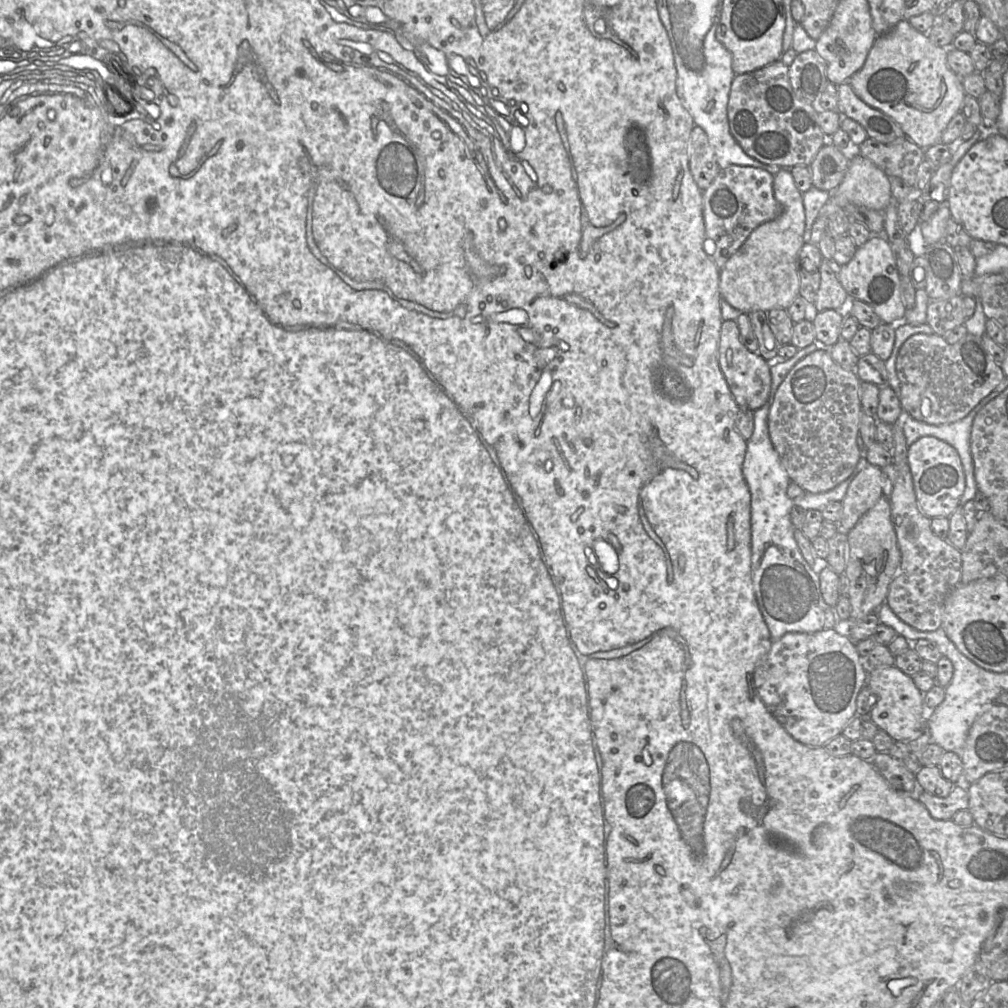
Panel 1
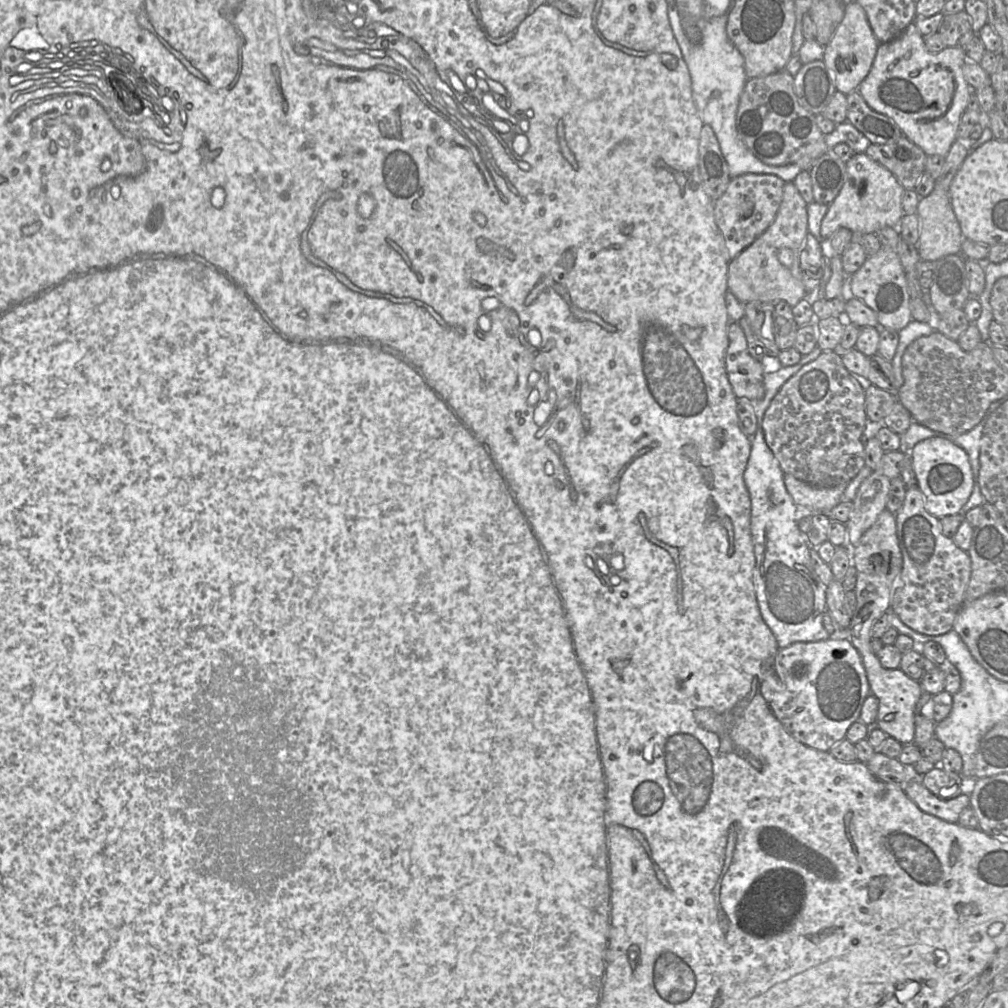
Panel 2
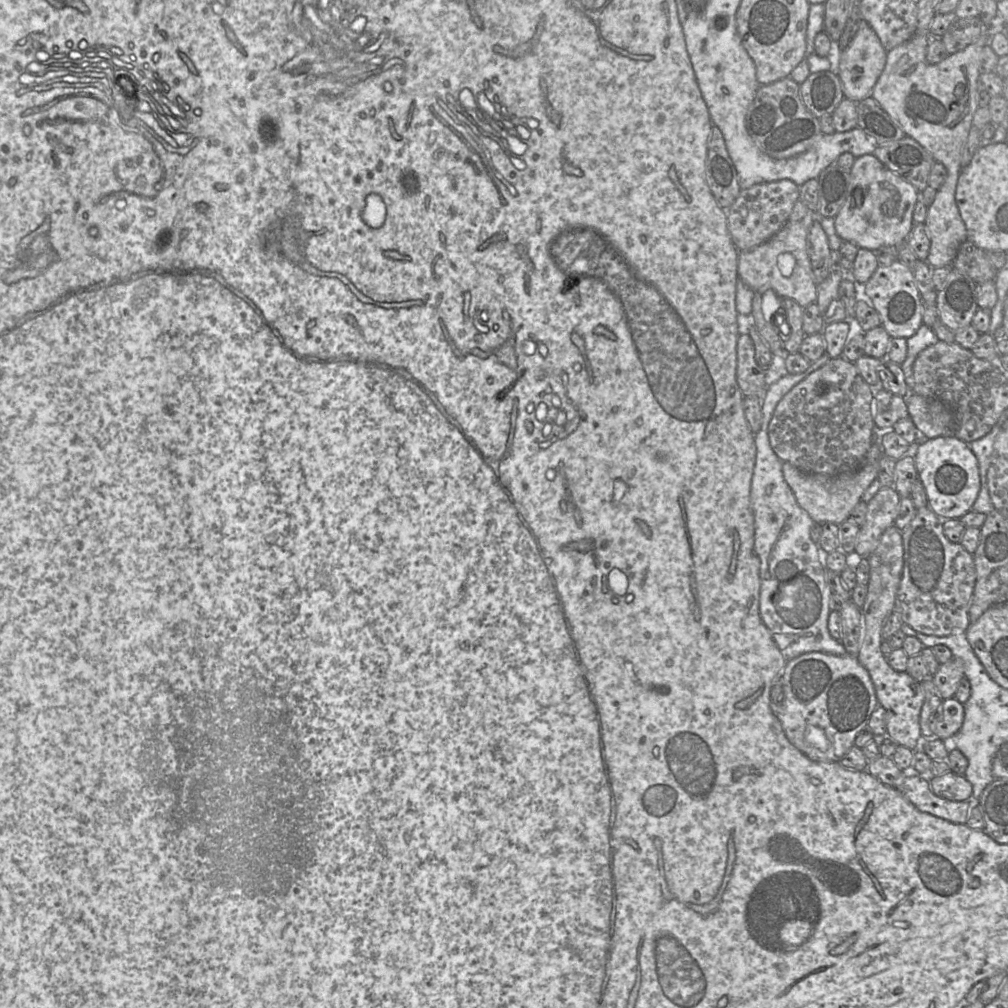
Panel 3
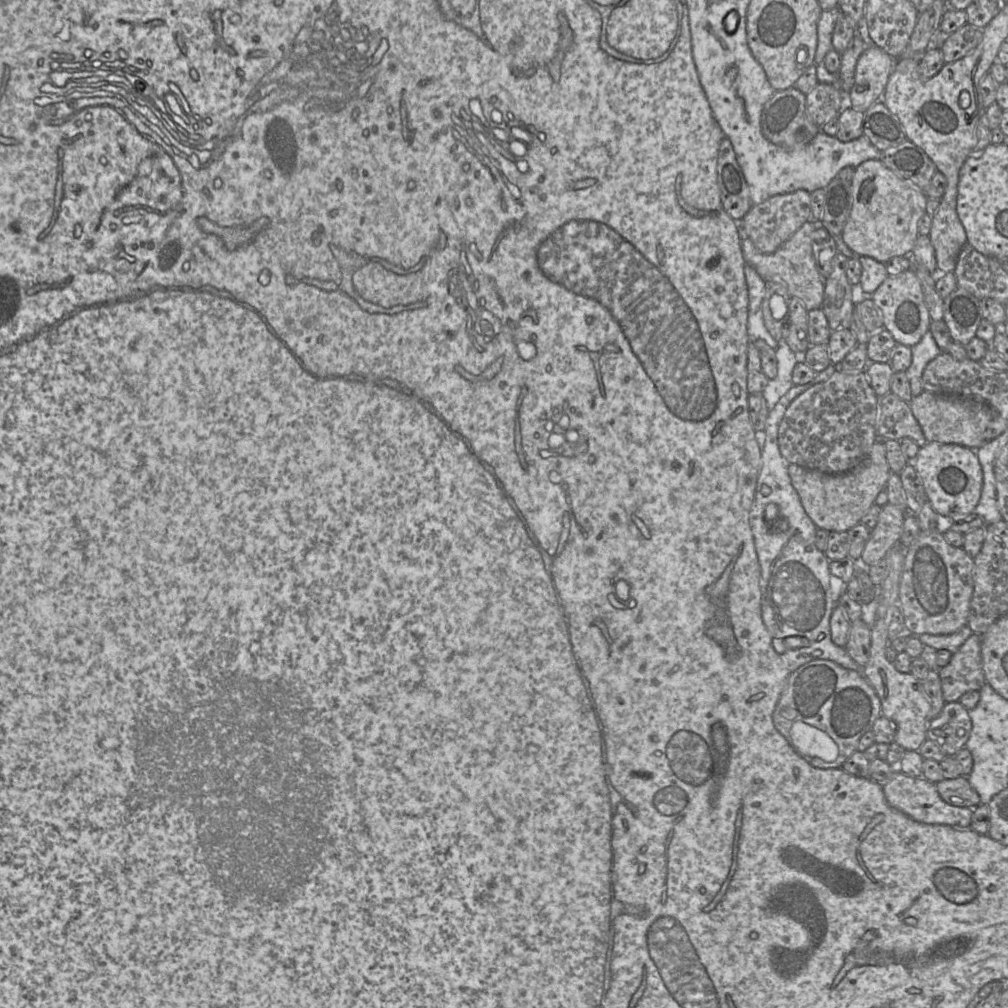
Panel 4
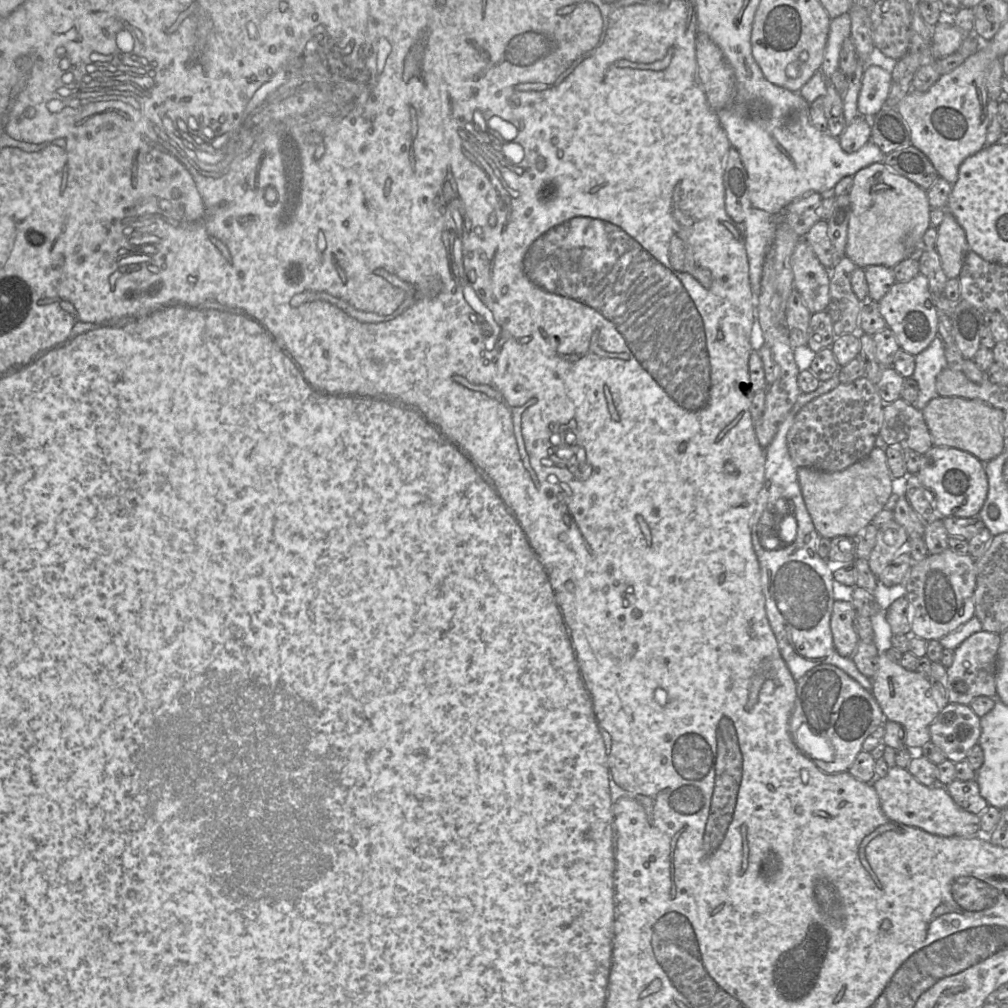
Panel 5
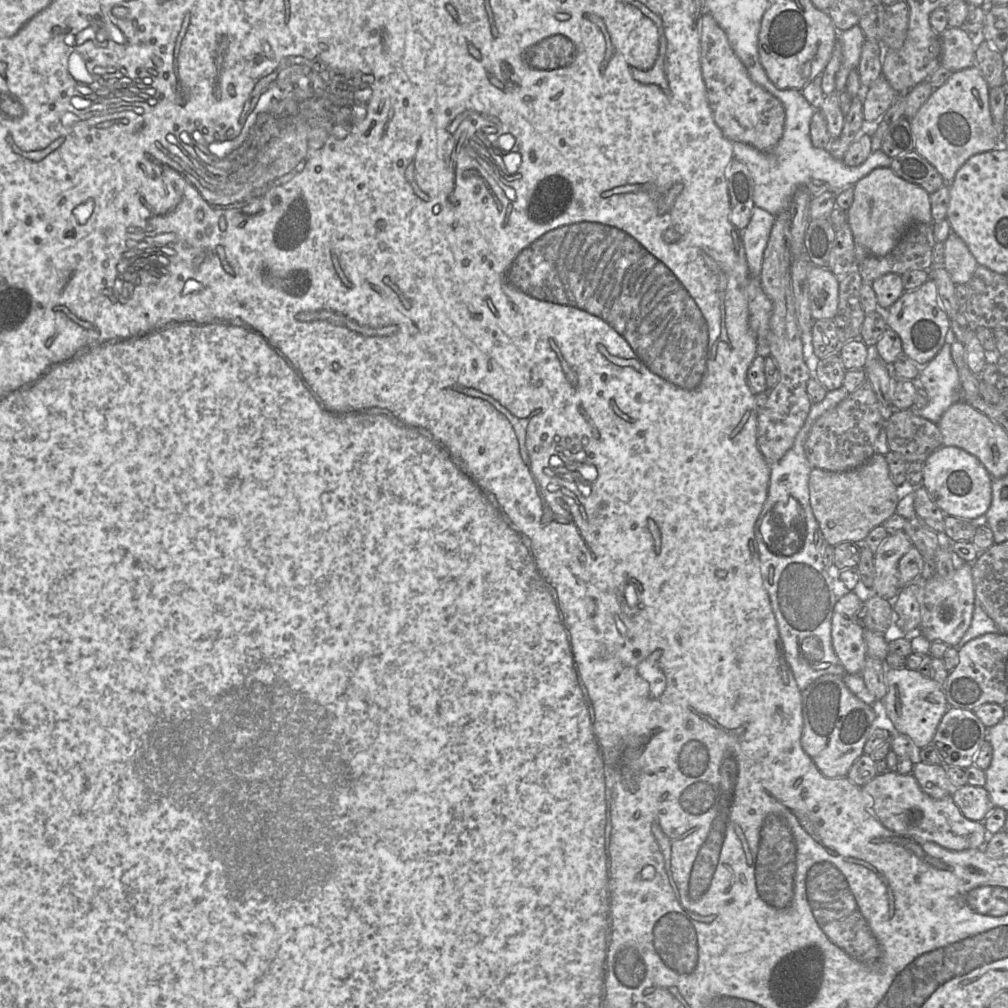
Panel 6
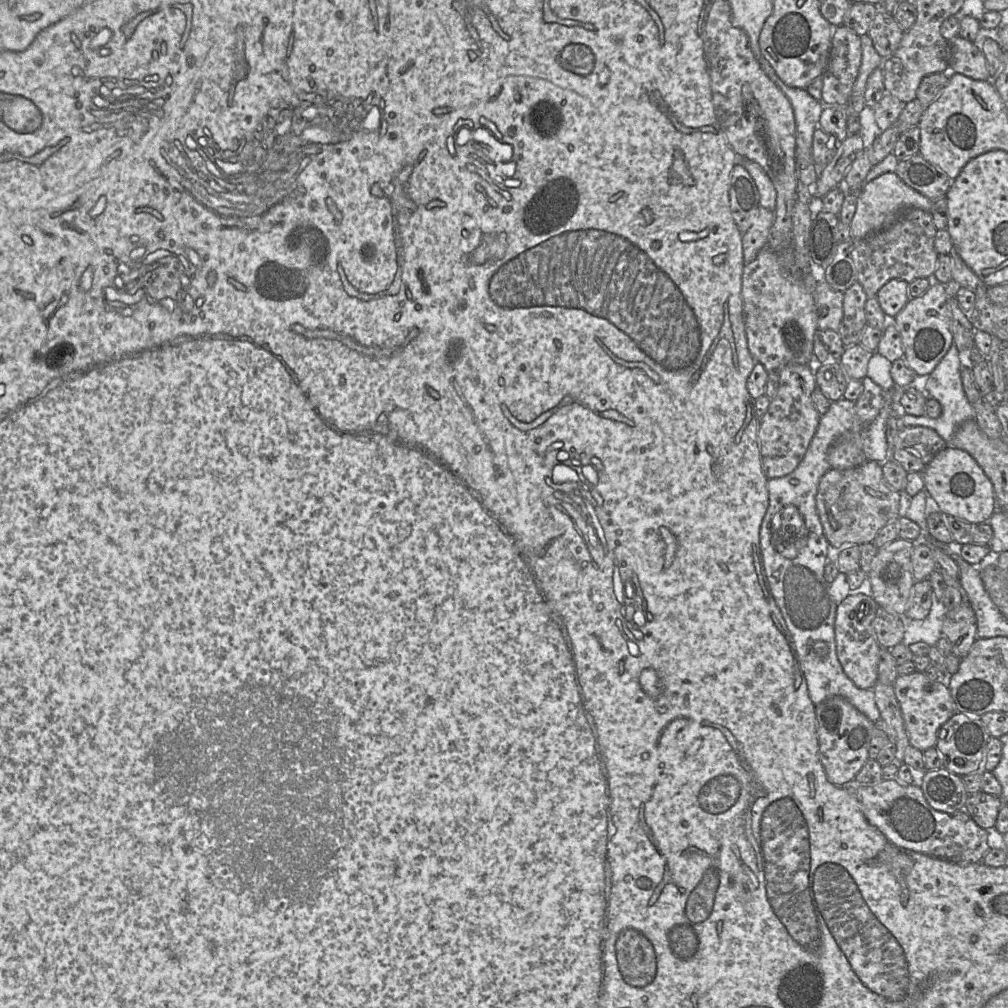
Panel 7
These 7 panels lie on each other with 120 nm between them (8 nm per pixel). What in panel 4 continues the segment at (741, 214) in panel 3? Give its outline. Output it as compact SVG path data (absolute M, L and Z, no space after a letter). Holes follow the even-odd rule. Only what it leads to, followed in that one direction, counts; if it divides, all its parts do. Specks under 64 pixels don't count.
M797 190L792 193L772 196L764 202L751 206L739 222L742 237L751 240L755 248L764 254L774 253L779 249L805 222L811 219L810 193Z

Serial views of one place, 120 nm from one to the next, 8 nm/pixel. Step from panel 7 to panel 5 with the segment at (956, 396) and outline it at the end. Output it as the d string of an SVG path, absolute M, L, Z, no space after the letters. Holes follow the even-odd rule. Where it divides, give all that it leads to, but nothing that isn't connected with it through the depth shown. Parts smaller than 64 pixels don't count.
M937 335L926 349L915 355L915 370L912 377L918 383L919 392L917 399L911 404L920 411L931 399L938 396L936 377L948 367L944 351L945 343Z

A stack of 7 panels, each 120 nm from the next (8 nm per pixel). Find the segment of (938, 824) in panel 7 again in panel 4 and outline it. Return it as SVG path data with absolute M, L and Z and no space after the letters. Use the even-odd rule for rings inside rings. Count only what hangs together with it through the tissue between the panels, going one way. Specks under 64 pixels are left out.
M897 770L893 777L882 786L885 798L894 809L913 820L924 824L949 825L955 828L969 828L974 808L958 807L945 802L938 793L936 783L924 777L911 777Z

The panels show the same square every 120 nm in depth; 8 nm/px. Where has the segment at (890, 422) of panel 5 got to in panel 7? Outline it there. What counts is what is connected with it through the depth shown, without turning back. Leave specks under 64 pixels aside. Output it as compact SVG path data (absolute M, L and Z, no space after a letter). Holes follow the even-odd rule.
M903 426L895 438L890 459L899 463L907 473L922 473L945 446L947 446L945 440L931 428Z

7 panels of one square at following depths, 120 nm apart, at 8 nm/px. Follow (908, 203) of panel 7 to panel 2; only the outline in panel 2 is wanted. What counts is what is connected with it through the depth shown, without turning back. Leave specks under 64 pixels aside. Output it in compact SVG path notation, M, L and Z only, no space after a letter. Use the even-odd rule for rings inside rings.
M865 152L854 153L846 162L844 184L822 220L820 228L822 239L827 244L827 240L841 227L848 228L855 234L876 233L884 227L898 227L904 215L902 208L904 189L888 169Z

